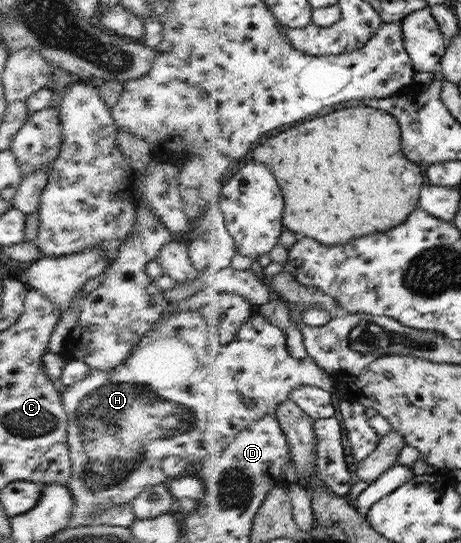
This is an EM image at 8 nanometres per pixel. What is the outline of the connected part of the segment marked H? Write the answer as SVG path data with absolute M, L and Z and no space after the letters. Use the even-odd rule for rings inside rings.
M178 310L170 312L166 317L162 317L157 323L147 332L140 342L132 349L132 352L124 359L122 364L109 368L108 370L98 370L91 368L88 377L78 383L66 386L62 392L62 402L67 412L67 443L72 461L71 477L68 483L68 488L72 493L74 506L72 507L70 524L71 526L90 526L95 522L97 512L116 506L117 504L131 504L146 487L156 486L160 483L168 483L169 479L164 477L161 462L164 458L174 455L187 460L188 466L194 470L204 457L220 456L231 442L234 442L239 434L247 429L247 426L252 426L255 422L262 420L269 414L277 414L278 406L281 403L287 402L291 398L292 393L301 386L312 385L317 386L330 392L336 392L340 388L339 382L334 380L333 375L322 368L313 357L298 358L292 354L291 349L291 334L287 328L278 326L270 322L268 316L264 316L262 311L256 312L254 316L240 329L236 338L230 344L222 344L220 340L220 325L219 320L216 320L215 328L210 328L209 320L204 320L204 317L199 311L194 310ZM246 399L257 400L256 407L250 406L245 402Z

